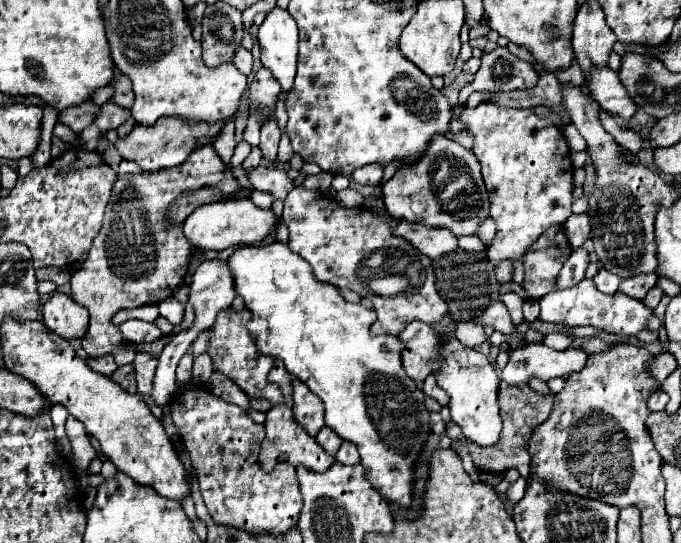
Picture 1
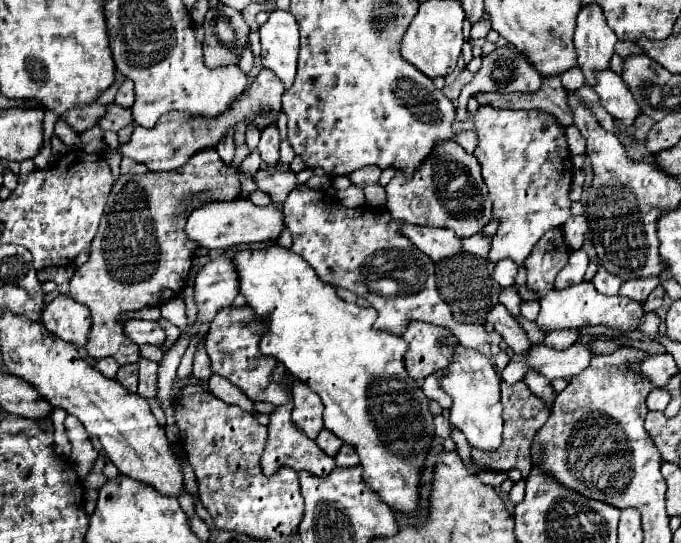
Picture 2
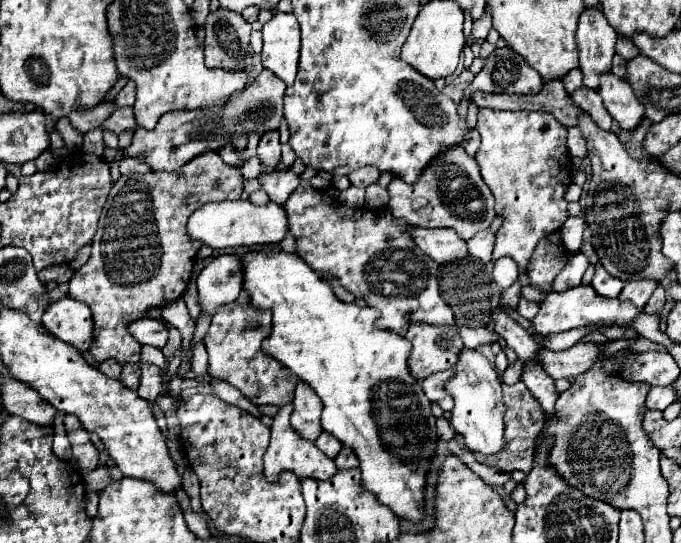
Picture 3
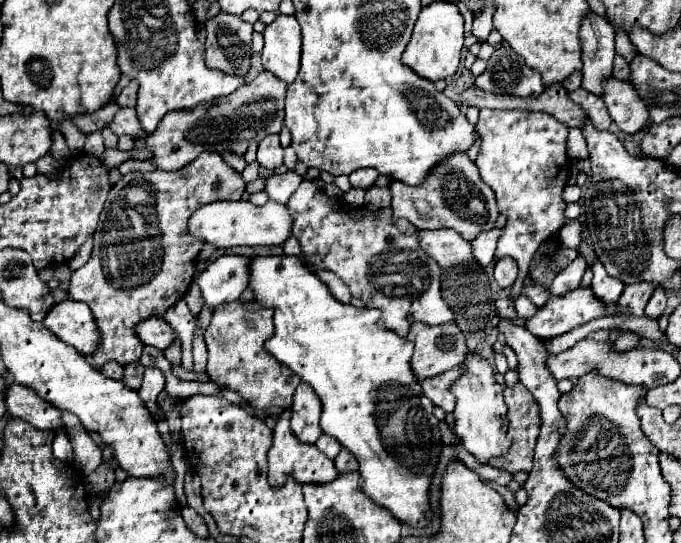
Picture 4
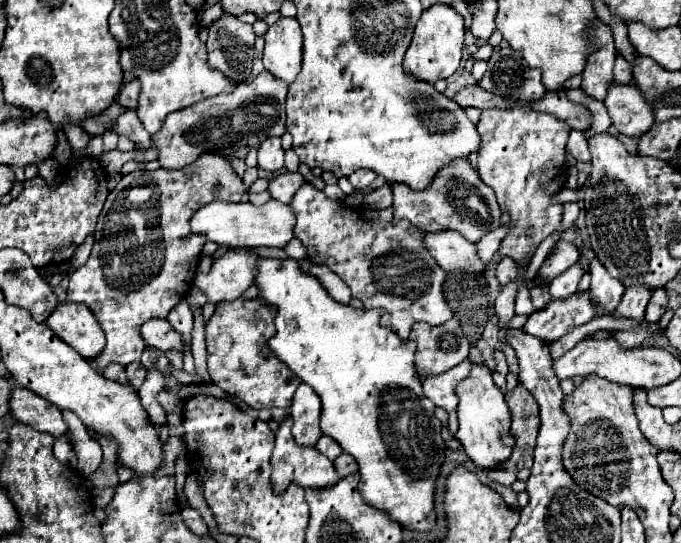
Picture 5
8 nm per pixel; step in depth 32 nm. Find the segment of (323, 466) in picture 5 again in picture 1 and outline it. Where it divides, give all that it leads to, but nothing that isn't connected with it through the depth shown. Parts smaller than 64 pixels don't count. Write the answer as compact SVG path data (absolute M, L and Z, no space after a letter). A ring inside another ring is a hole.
M276 360L270 376L268 376L268 382L276 382L284 394L284 404L278 404L278 406L272 406L272 410L266 412L266 440L262 444L262 452L260 452L260 464L264 468L264 472L272 472L272 468L284 460L292 466L304 466L312 472L326 472L332 464L334 464L334 458L328 456L320 446L318 442L306 434L306 430L292 418L292 376L288 374L288 370L284 368L282 360Z

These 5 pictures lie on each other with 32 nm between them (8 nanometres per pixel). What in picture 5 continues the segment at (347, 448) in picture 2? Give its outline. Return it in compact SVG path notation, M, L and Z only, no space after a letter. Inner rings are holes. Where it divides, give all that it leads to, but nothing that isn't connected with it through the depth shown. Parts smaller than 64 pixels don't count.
M342 452L342 454L334 460L334 466L336 466L336 472L338 472L340 478L346 478L346 476L358 472L356 460L352 460L352 456L348 456L346 452Z

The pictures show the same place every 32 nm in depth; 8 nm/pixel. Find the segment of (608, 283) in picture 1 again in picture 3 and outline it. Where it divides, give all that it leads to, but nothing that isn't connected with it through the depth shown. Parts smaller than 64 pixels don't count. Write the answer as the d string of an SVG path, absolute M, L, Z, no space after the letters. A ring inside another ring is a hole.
M600 262L594 264L594 268L596 268L596 274L592 278L592 288L596 290L596 294L600 294L604 298L618 298L624 282L616 280L614 276L610 276Z

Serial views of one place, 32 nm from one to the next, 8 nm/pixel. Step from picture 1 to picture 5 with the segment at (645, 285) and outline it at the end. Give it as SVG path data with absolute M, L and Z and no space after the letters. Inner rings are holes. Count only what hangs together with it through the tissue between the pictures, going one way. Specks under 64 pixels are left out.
M632 286L624 292L624 298L620 302L620 306L616 308L616 312L612 314L614 318L630 318L636 322L644 320L644 310L646 304L652 296L652 290L646 286Z

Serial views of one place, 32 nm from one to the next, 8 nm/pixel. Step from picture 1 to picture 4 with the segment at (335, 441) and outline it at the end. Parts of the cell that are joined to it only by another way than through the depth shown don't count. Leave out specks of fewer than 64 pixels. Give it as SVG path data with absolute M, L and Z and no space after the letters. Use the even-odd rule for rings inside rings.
M322 434L322 436L318 438L316 448L318 448L320 452L324 452L330 460L334 460L334 458L340 454L340 450L342 450L342 446L340 446L332 436L328 436L328 434Z

